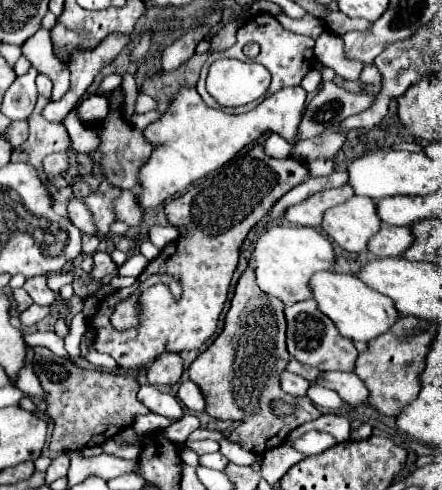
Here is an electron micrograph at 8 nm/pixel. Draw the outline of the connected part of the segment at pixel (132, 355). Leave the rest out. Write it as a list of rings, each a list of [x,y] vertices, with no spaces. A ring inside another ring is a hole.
[[[256,142],[252,148],[232,158],[218,172],[194,182],[186,192],[168,200],[164,206],[168,222],[178,226],[178,230],[182,224],[192,224],[192,232],[168,244],[140,276],[145,281],[167,266],[168,274],[182,286],[182,298],[140,298],[140,326],[118,332],[110,324],[116,298],[112,294],[107,296],[100,301],[98,314],[90,320],[96,332],[96,350],[110,354],[118,366],[126,366],[126,370],[130,370],[130,366],[148,366],[164,352],[200,348],[216,330],[216,322],[230,288],[230,278],[238,264],[238,248],[242,240],[252,230],[252,226],[268,214],[270,206],[274,206],[278,198],[298,186],[306,176],[308,170],[300,160],[268,158],[264,154],[262,142]]]

